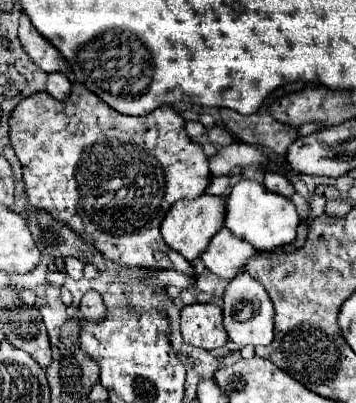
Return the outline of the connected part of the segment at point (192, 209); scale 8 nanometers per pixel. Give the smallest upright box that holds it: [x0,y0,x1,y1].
[162,194,224,262]

